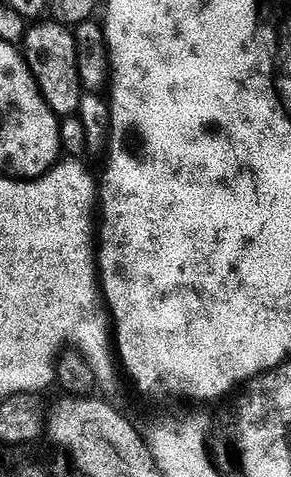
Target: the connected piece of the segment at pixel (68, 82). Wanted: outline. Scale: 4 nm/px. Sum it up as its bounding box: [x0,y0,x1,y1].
[22,21,86,117]

